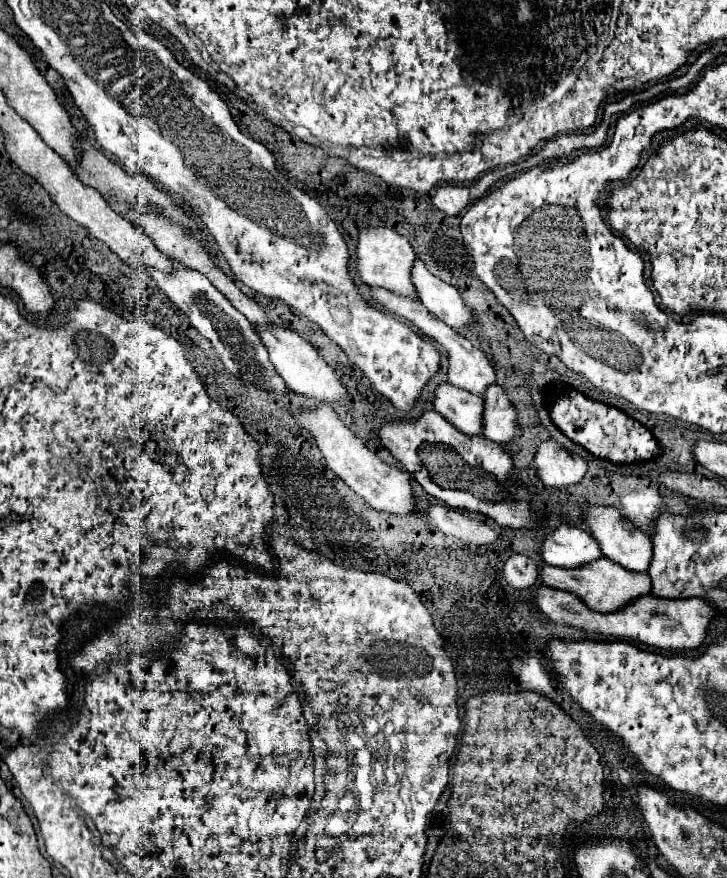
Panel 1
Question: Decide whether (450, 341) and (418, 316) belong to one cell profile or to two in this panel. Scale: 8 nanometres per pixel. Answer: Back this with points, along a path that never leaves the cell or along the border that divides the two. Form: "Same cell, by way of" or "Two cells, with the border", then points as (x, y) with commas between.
Same cell, by way of (434, 329)

